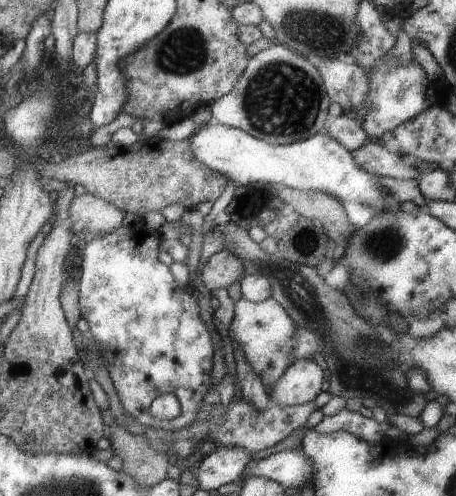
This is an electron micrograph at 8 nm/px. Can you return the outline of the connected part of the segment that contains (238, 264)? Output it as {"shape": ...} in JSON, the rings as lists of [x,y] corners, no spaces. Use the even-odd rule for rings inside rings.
{"shape":[[[229,250],[216,253],[202,268],[201,280],[209,292],[230,287],[244,277],[244,262]]]}

